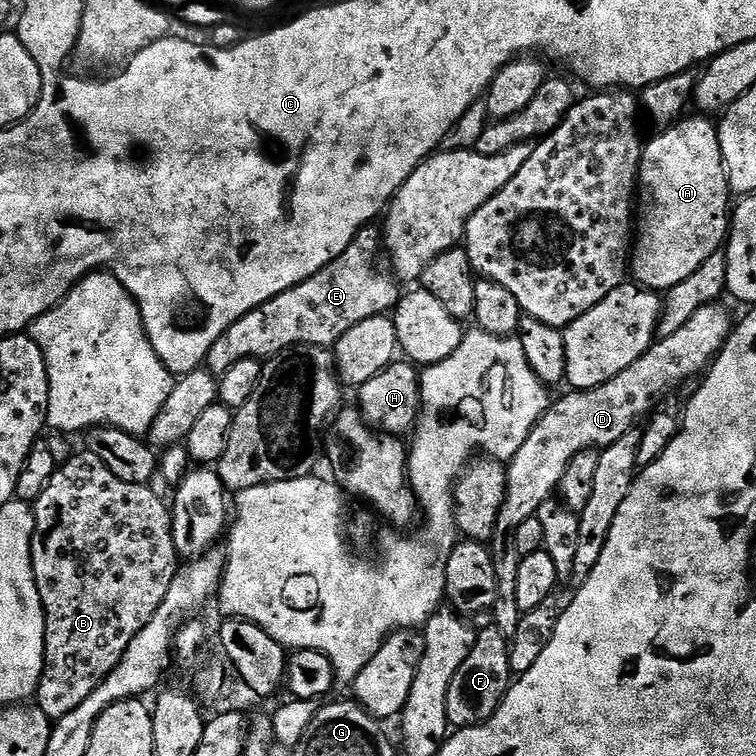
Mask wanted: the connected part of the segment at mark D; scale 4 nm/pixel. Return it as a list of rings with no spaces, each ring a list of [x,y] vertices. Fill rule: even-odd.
[[[717,302],[702,306],[702,310],[693,314],[690,322],[686,322],[686,326],[681,326],[675,334],[661,335],[648,352],[642,354],[634,366],[622,370],[618,378],[610,378],[610,382],[597,388],[573,389],[557,403],[551,403],[542,419],[527,435],[518,454],[508,462],[506,498],[495,524],[490,550],[498,578],[497,601],[492,609],[493,623],[509,640],[514,636],[522,615],[517,606],[520,556],[510,550],[511,538],[518,526],[536,515],[541,505],[551,499],[560,485],[566,466],[577,454],[592,448],[603,450],[618,442],[622,434],[633,431],[636,423],[640,419],[643,421],[653,411],[652,403],[655,400],[662,399],[667,392],[674,391],[687,380],[695,381],[711,365],[724,349],[724,343],[734,327],[734,319],[722,305]]]

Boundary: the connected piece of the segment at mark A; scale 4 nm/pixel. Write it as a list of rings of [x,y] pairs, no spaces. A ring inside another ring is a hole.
[[[690,116],[675,121],[670,128],[657,131],[657,136],[645,143],[640,163],[638,215],[634,220],[630,276],[640,287],[651,288],[657,294],[663,294],[678,286],[678,282],[690,278],[706,258],[725,247],[730,231],[730,189],[728,174],[724,170],[720,133],[717,125],[708,121],[711,119]]]

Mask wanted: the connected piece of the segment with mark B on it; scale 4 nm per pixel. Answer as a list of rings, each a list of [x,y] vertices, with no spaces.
[[[81,450],[77,456],[72,456],[68,461],[61,463],[57,467],[54,478],[42,490],[42,494],[34,501],[34,511],[36,514],[36,537],[32,540],[32,569],[34,578],[38,586],[38,594],[44,603],[44,621],[46,622],[46,646],[44,647],[44,673],[40,679],[40,685],[36,687],[35,703],[42,709],[51,720],[58,721],[70,710],[78,710],[98,686],[111,672],[116,669],[118,662],[122,662],[124,651],[140,630],[158,614],[158,606],[162,606],[162,598],[166,598],[166,590],[170,590],[170,582],[174,582],[178,571],[178,553],[176,550],[175,536],[172,533],[174,516],[168,513],[168,508],[164,505],[164,500],[148,484],[131,484],[122,482],[118,474],[111,472],[98,458],[98,454],[87,450]]]

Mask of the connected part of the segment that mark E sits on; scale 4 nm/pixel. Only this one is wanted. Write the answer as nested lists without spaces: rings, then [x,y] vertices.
[[[369,226],[360,229],[354,242],[330,266],[326,266],[318,274],[314,274],[306,282],[270,298],[262,306],[250,310],[242,318],[235,320],[227,330],[210,346],[206,368],[213,377],[219,378],[234,366],[234,362],[242,362],[253,358],[271,358],[282,350],[293,348],[296,344],[317,344],[323,348],[334,346],[346,330],[358,326],[358,322],[366,322],[366,318],[383,316],[391,313],[402,295],[401,281],[397,280],[391,267],[386,263],[384,234],[379,227]]]

